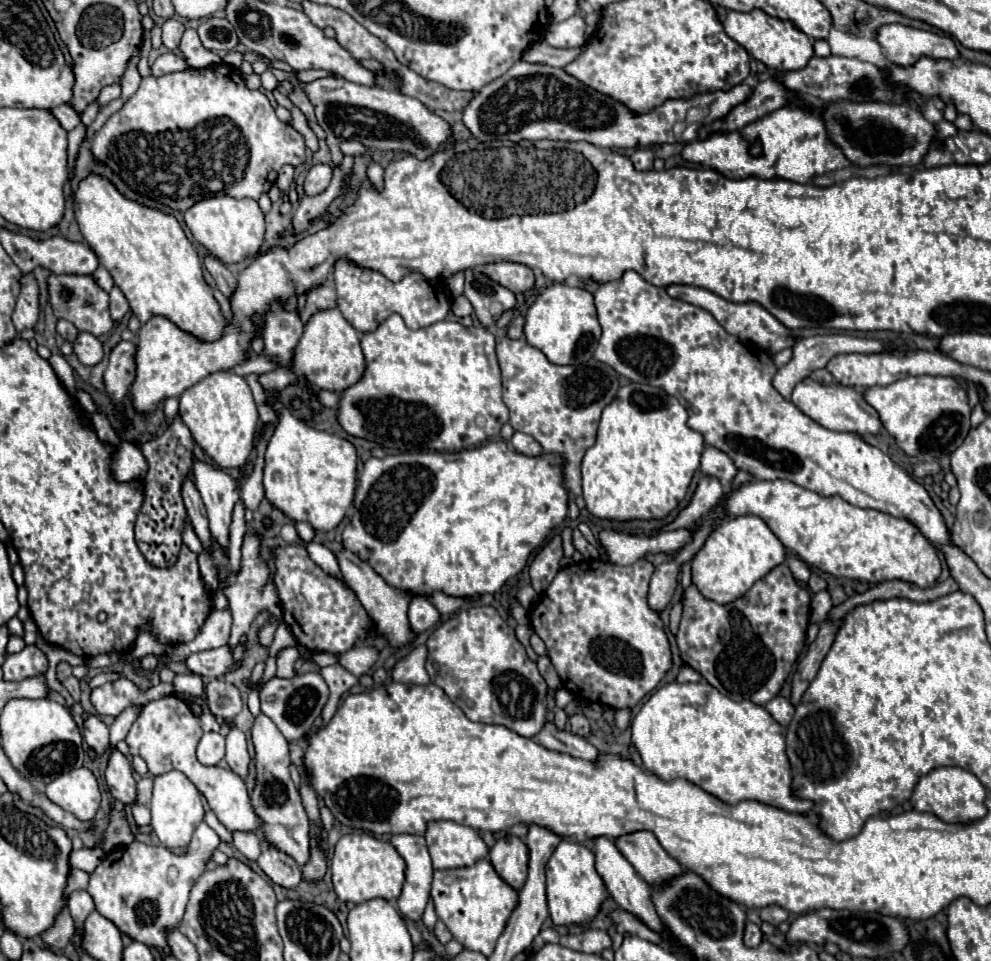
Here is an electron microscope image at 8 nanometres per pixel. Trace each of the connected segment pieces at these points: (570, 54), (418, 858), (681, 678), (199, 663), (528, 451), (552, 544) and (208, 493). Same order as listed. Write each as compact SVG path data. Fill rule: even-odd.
M544 40L532 44L530 48L524 50L522 60L530 62L530 64L546 64L546 66L556 66L556 68L564 68L568 62L572 62L576 56L580 54L580 48L574 50L560 50L560 48L552 48L548 46Z
M398 834L390 838L390 844L406 860L406 882L398 898L398 910L402 916L418 920L426 908L432 884L432 860L424 836Z
M684 665L677 676L679 683L698 682L700 679L701 675L688 665Z
M220 646L208 652L198 652L192 654L186 660L186 666L192 674L208 676L208 678L218 678L222 680L228 672L234 672L242 666L242 660L234 658L234 648L230 646Z
M516 432L516 434L512 436L510 444L514 446L516 452L526 454L526 456L538 456L538 454L542 454L540 444L538 444L532 436L528 436L528 434L524 434L524 432Z
M554 536L532 560L530 564L530 578L532 578L532 588L542 594L550 582L554 580L554 576L560 570L560 558L562 558L562 540L560 536Z
M194 458L192 476L208 512L210 532L216 542L228 550L228 526L232 508L240 498L240 480L198 458Z

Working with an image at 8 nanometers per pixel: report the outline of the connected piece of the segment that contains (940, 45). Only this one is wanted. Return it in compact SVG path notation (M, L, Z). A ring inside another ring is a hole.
M888 24L880 28L876 42L898 66L910 68L922 56L932 60L960 60L956 42L950 36L934 34L928 30L918 30L902 24Z

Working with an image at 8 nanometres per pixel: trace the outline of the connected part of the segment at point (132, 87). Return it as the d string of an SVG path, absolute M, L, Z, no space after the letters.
M136 56L136 60L132 60L132 64L128 66L128 72L126 72L124 78L122 78L122 84L120 84L120 86L122 86L122 96L120 96L122 102L126 102L128 98L132 98L134 92L138 90L138 86L140 86L142 76L140 76L136 64L138 64L138 56Z

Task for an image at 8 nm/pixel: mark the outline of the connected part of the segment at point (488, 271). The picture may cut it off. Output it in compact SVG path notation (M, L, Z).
M496 262L486 264L482 272L512 292L526 292L534 286L534 272L524 264Z

